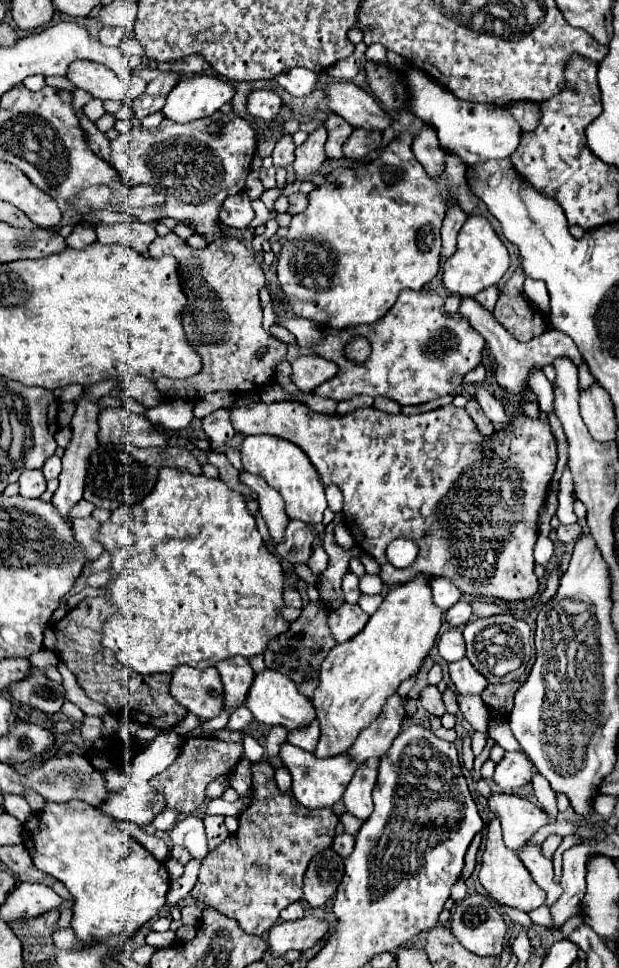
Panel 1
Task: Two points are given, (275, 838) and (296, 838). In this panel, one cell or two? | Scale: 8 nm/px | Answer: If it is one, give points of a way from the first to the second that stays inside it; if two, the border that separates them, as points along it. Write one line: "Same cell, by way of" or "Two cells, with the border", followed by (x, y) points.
Same cell, by way of (293, 837)

